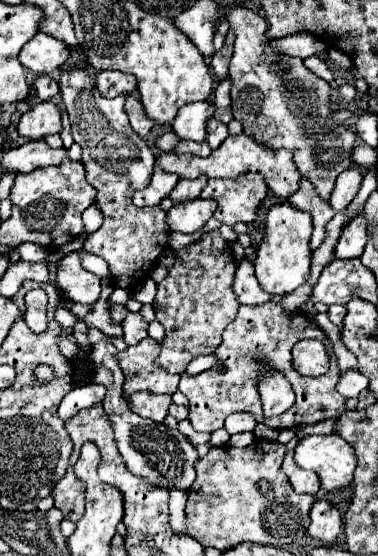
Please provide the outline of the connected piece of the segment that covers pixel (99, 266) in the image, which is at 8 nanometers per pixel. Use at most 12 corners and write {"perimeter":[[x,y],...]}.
{"perimeter":[[85,253],[83,267],[101,279],[111,277],[109,265],[97,255]]}

